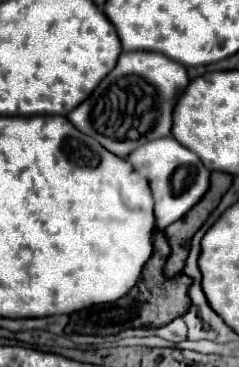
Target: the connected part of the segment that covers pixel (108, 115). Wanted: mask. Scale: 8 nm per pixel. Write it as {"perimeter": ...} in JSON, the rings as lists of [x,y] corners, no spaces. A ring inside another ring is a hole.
{"perimeter":[[[151,51],[121,53],[115,69],[95,87],[95,91],[83,101],[83,105],[77,105],[67,115],[67,119],[81,133],[99,141],[113,155],[125,157],[127,153],[131,153],[133,149],[137,149],[139,145],[143,145],[147,141],[171,135],[171,111],[187,85],[189,85],[189,77],[187,77],[185,67],[179,65],[177,61],[171,61],[169,57],[163,57],[161,53],[151,53]]]}

